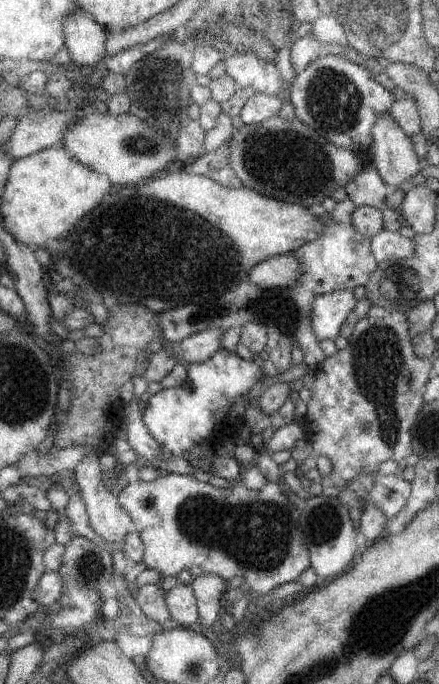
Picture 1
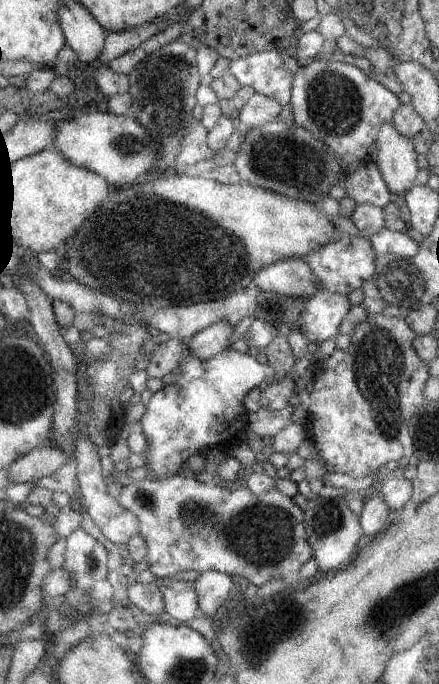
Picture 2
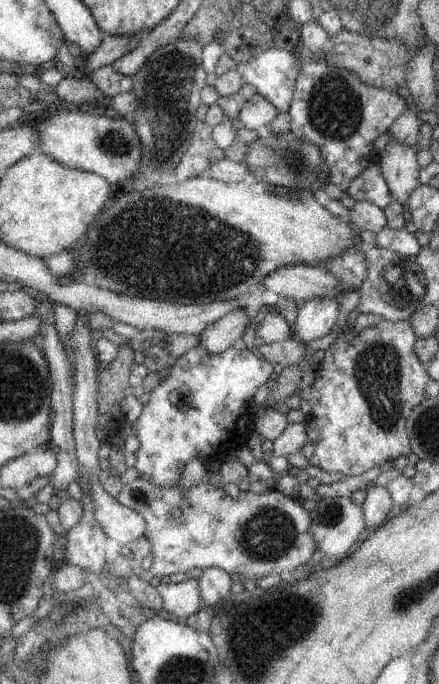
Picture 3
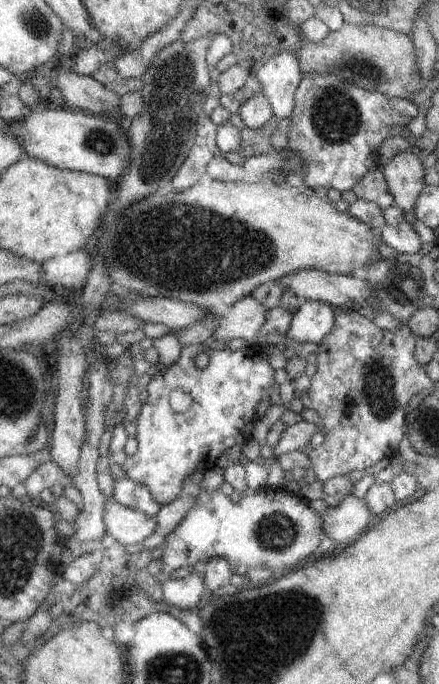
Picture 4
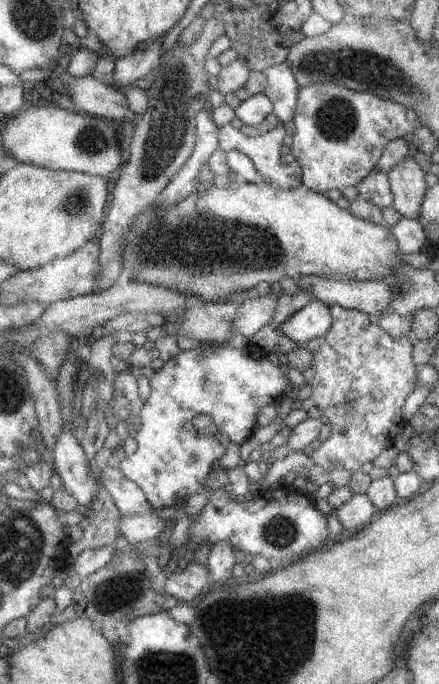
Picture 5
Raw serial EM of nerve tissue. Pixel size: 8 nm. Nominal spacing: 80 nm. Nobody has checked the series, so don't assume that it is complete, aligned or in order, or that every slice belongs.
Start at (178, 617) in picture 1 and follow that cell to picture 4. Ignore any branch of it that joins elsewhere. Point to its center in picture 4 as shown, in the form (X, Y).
(185, 594)

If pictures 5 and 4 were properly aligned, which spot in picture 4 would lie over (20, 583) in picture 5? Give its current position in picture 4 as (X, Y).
(20, 583)

